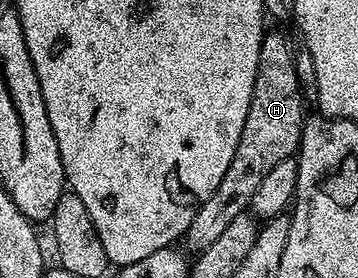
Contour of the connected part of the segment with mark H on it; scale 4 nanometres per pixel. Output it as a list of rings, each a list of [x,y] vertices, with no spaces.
[[[265,32],[264,42],[258,59],[258,75],[254,83],[254,95],[250,99],[250,111],[246,111],[246,127],[242,127],[242,139],[238,139],[238,151],[218,191],[206,199],[206,203],[196,212],[186,234],[186,242],[193,251],[210,247],[240,213],[252,204],[254,191],[258,183],[269,174],[270,169],[280,160],[291,158],[299,150],[300,137],[304,134],[304,97],[300,94],[300,77],[296,74],[296,61],[292,58],[292,49],[280,33]]]

